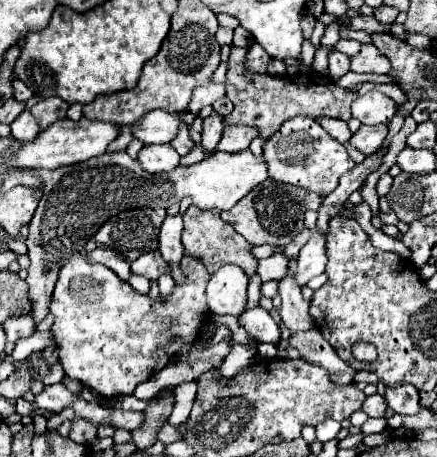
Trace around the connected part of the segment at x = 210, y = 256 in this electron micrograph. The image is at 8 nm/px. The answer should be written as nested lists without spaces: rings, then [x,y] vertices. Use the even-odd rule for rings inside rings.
[[[190,205],[182,217],[184,217],[184,249],[186,249],[186,255],[200,257],[210,273],[218,271],[226,263],[234,263],[234,265],[242,267],[242,271],[248,277],[256,273],[258,261],[252,255],[252,245],[240,233],[236,233],[226,221],[222,221],[220,211],[200,211],[198,207]]]

